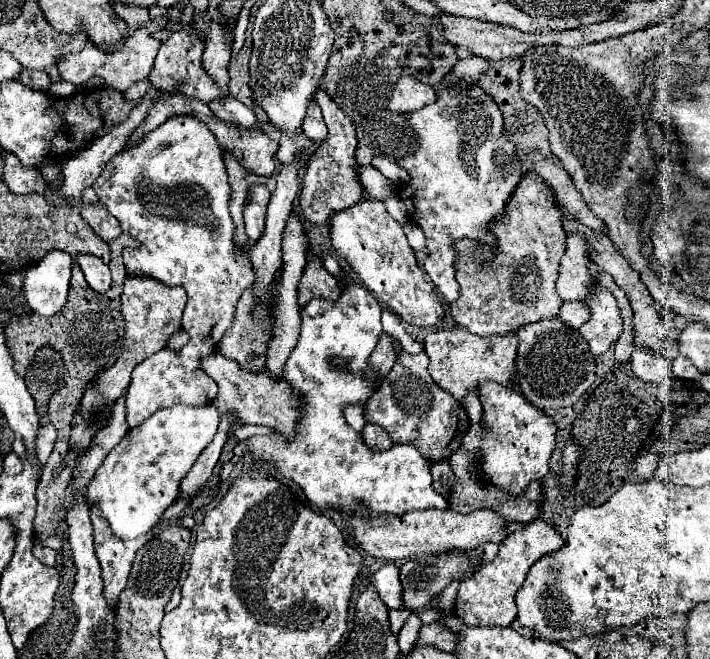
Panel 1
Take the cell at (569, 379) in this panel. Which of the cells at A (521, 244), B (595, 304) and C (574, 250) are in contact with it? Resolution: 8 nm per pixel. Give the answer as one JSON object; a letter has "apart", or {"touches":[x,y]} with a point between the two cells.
{"A":{"touches":[542,319]},"B":{"touches":[584,323]},"C":{"touches":[572,300]}}

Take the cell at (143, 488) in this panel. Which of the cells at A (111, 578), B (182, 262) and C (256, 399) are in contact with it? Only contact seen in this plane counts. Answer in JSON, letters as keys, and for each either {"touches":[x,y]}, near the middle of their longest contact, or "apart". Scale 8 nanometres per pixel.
{"A":{"touches":[111,530]},"B":{"touches":[170,406]},"C":{"touches":[216,409]}}

